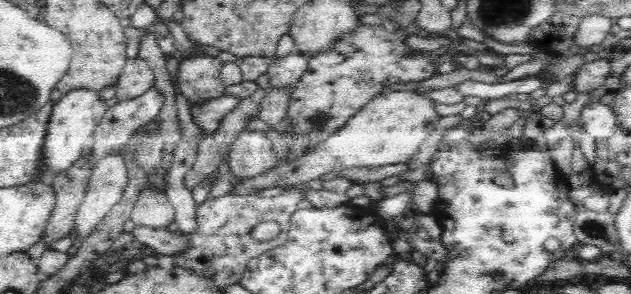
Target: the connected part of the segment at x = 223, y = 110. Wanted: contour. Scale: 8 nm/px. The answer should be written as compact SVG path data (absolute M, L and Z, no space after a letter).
M220 95L192 102L188 106L194 126L200 130L200 140L208 140L218 132L222 121L238 106L238 98L230 95Z

